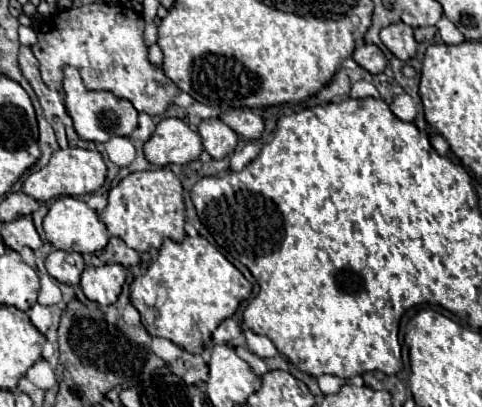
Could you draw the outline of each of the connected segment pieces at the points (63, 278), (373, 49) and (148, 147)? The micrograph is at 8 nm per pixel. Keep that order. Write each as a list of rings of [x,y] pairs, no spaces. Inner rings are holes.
[[[53,251],[45,259],[45,267],[51,277],[55,277],[59,283],[77,287],[79,277],[85,269],[83,257],[79,253],[69,253],[69,251]]]
[[[359,45],[353,53],[353,59],[359,67],[363,67],[369,73],[383,73],[383,69],[387,67],[387,59],[383,55],[383,51],[377,45]]]
[[[169,117],[159,121],[155,133],[145,143],[143,151],[145,151],[145,159],[157,167],[163,167],[169,163],[185,165],[195,161],[201,155],[203,145],[199,141],[199,135],[191,131],[187,123],[183,123],[181,119]]]

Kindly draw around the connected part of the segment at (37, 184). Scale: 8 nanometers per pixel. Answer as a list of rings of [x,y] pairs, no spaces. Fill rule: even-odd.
[[[69,147],[69,149],[59,149],[51,155],[49,163],[31,173],[25,183],[23,183],[23,193],[33,197],[35,201],[43,203],[49,199],[55,199],[59,195],[85,195],[85,193],[93,193],[97,191],[107,175],[107,167],[103,157],[97,151],[89,151],[89,149],[79,149],[79,147]]]

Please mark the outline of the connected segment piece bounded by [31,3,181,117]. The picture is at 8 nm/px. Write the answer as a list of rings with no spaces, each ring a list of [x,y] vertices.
[[[89,3],[71,7],[69,11],[59,11],[51,15],[43,25],[55,29],[63,41],[61,47],[49,45],[45,41],[45,33],[39,31],[39,41],[31,47],[41,65],[41,77],[49,89],[61,91],[63,65],[71,65],[79,69],[87,89],[111,91],[117,97],[129,99],[139,113],[143,111],[151,117],[163,115],[173,105],[173,99],[181,93],[175,83],[165,77],[163,69],[151,65],[147,59],[149,49],[143,39],[145,23],[135,9],[113,3]]]

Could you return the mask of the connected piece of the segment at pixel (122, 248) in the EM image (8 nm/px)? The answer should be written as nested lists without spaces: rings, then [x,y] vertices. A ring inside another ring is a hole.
[[[111,237],[107,247],[101,251],[101,259],[105,263],[119,263],[123,267],[131,267],[131,265],[139,263],[139,253],[129,249],[121,239]]]

